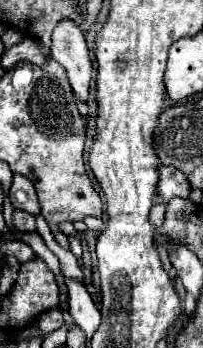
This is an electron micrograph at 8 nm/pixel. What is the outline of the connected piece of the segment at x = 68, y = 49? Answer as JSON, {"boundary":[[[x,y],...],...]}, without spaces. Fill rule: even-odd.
{"boundary":[[[69,18],[59,20],[51,36],[51,56],[67,70],[73,92],[87,102],[93,64],[81,28]]]}

